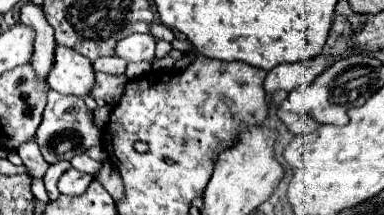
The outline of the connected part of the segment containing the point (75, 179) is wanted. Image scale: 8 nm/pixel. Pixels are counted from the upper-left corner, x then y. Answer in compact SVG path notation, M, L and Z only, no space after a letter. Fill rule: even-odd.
M68 169L68 171L60 177L60 181L58 181L58 189L60 189L60 193L64 193L64 195L82 195L82 193L88 189L90 181L92 181L90 175L80 173L80 171L76 171L76 169Z

